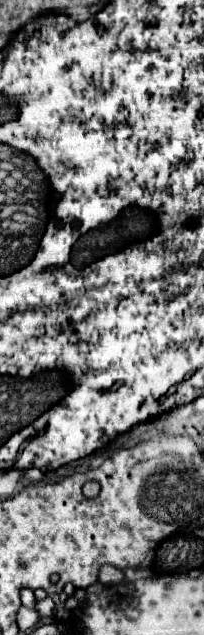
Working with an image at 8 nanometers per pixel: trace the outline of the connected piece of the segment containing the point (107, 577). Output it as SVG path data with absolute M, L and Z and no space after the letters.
M105 566L105 570L101 570L99 582L101 584L119 584L119 582L123 582L123 572L113 570L113 566Z

